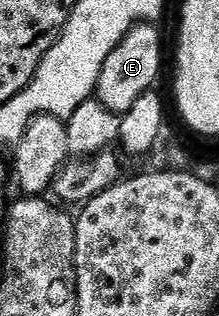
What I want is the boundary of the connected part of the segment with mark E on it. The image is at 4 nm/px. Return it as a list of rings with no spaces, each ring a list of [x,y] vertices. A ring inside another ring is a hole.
[[[143,22],[136,25],[108,54],[108,62],[100,70],[98,79],[97,100],[108,110],[125,114],[132,110],[135,104],[145,92],[151,91],[155,87],[154,83],[158,80],[158,75],[162,72],[162,36],[158,33],[159,25],[154,22]]]

